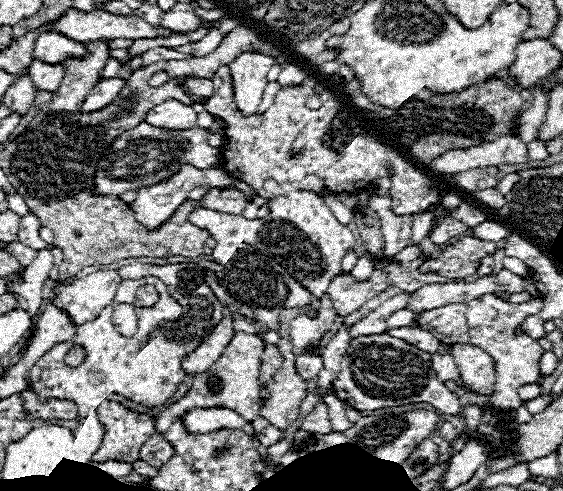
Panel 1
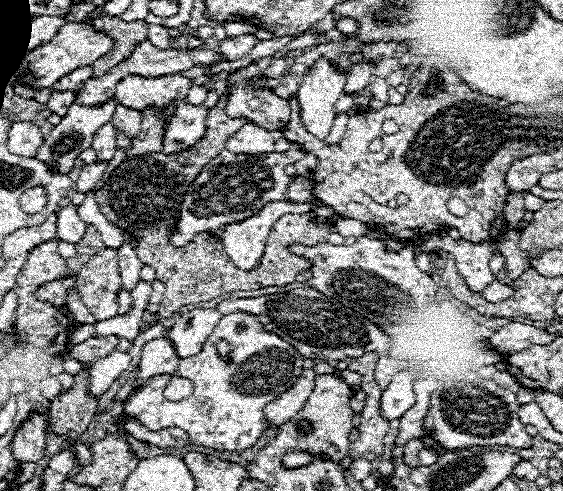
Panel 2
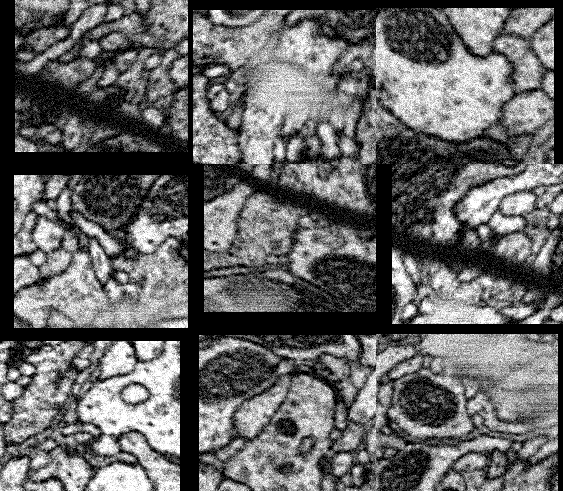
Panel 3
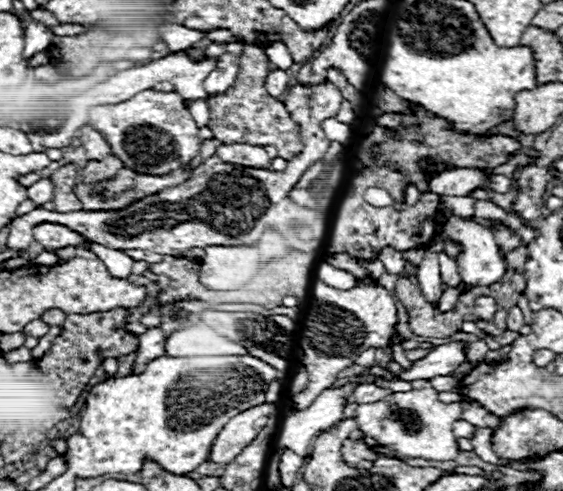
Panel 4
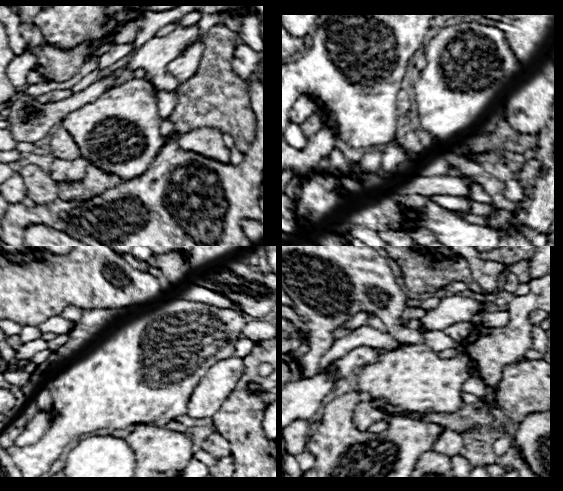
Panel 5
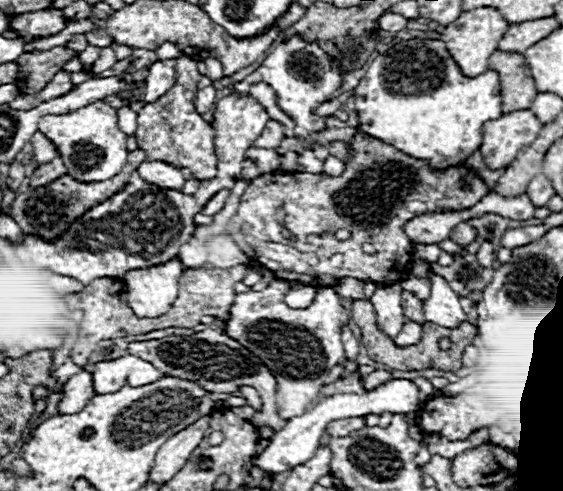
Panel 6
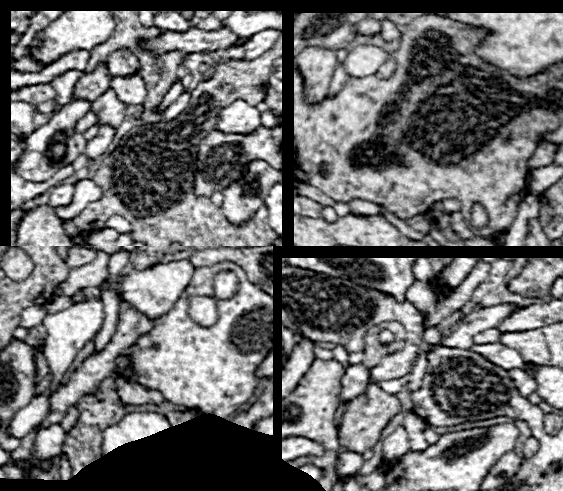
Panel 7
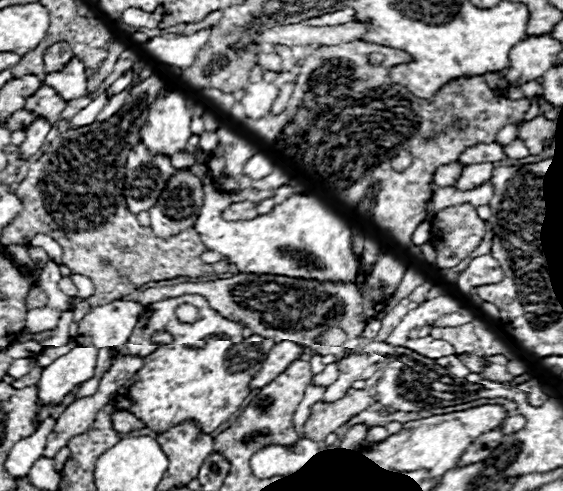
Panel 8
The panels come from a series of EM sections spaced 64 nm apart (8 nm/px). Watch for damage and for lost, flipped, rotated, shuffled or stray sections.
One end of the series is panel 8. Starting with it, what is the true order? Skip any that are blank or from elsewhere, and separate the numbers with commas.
8, 7, 1, 2, 3, 6, 4, 5

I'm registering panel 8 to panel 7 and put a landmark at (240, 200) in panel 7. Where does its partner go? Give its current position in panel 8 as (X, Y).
(169, 220)

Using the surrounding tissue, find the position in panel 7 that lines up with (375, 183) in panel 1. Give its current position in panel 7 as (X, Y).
(444, 203)

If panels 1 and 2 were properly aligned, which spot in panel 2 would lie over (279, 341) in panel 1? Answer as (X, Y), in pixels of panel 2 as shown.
(368, 381)

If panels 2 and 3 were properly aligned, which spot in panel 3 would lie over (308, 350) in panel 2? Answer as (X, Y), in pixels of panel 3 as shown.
(285, 353)

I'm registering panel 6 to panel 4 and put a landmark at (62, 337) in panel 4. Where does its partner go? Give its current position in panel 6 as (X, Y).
(0, 377)

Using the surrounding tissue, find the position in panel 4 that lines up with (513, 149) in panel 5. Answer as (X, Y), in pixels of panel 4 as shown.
(504, 149)

